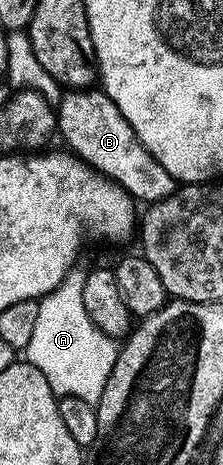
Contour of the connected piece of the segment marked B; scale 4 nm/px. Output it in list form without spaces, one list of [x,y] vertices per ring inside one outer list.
[[[92,87],[66,91],[55,104],[55,111],[57,132],[65,139],[64,147],[72,155],[84,160],[94,171],[114,180],[134,201],[162,200],[177,191],[178,181],[167,174],[159,162],[155,162],[147,146],[143,146],[135,130],[131,130],[127,118],[119,114],[119,106],[111,102],[104,90]]]

